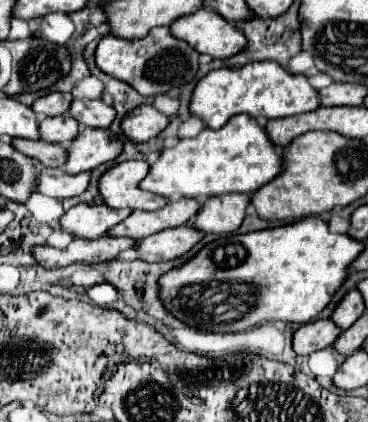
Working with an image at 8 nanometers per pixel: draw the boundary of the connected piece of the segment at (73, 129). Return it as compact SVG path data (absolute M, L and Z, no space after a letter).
M63 114L61 118L43 118L39 124L39 132L47 142L69 144L71 140L75 140L75 134L79 134L79 122L75 122L71 114Z

